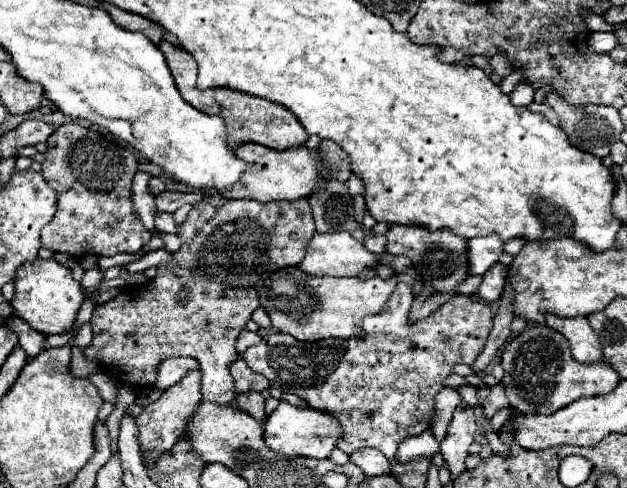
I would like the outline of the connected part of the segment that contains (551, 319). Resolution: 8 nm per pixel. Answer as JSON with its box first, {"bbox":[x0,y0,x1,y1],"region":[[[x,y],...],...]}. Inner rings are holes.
{"bbox":[547,315,605,363],"region":[[[547,315],[547,325],[559,331],[571,345],[571,355],[579,363],[605,363],[597,335],[593,333],[587,317],[563,319],[557,315]]]}

